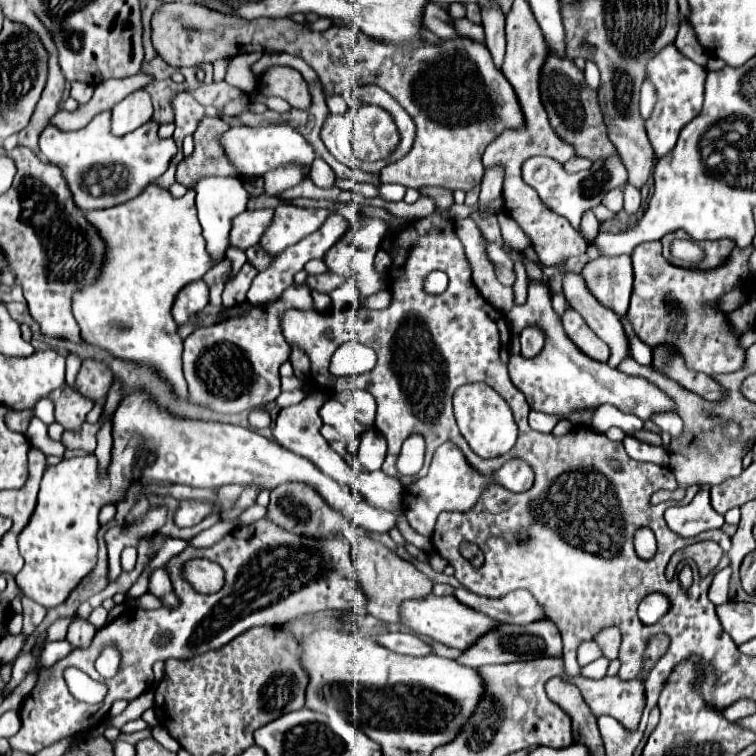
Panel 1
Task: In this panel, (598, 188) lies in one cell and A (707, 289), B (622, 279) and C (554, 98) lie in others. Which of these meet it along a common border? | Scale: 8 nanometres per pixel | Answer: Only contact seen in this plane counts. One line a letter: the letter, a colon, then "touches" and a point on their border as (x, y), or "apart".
A: apart
B: apart
C: touches (604, 159)

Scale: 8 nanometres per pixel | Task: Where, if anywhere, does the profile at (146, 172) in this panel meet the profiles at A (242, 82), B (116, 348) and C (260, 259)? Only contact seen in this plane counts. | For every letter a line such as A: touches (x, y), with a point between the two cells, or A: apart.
A: apart
B: touches (122, 202)
C: apart

